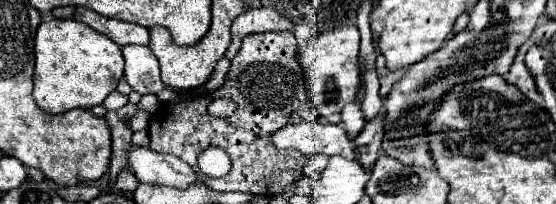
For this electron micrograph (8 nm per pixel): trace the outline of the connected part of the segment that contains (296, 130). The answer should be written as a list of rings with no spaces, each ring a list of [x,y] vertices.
[[[301,122],[289,124],[271,136],[277,148],[295,148],[305,156],[327,154],[355,158],[355,146],[347,138],[345,130],[339,124],[319,124],[319,122]]]

